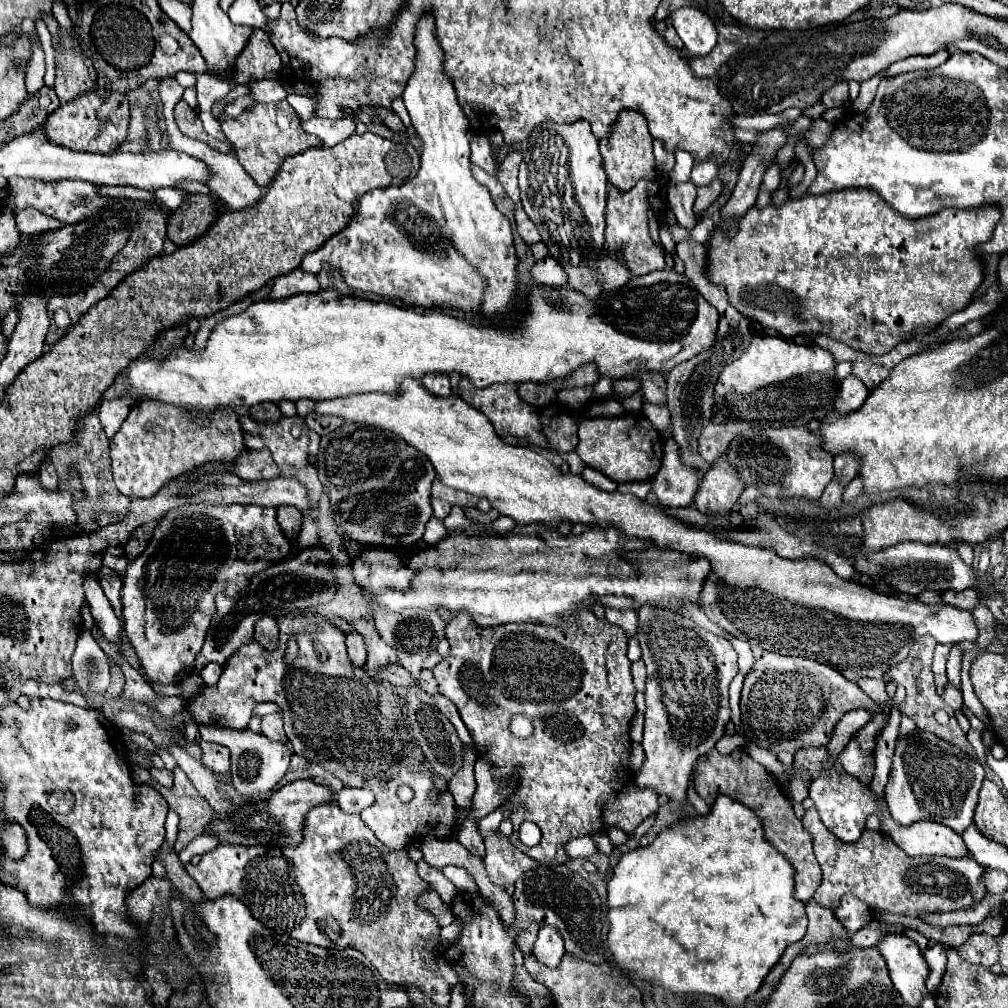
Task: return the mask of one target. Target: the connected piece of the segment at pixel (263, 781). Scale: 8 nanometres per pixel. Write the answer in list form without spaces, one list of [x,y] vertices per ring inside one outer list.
[[[200,724],[198,730],[200,730],[202,740],[218,742],[230,750],[230,754],[232,754],[232,770],[230,770],[232,784],[242,794],[260,794],[260,792],[274,790],[276,784],[284,778],[284,774],[290,768],[292,752],[288,750],[288,746],[284,742],[272,742],[262,734],[250,732],[248,728],[246,730],[234,730],[234,728]]]

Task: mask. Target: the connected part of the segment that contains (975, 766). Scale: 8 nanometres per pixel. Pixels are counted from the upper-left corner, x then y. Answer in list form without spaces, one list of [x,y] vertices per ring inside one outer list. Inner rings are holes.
[[[928,732],[910,734],[910,738],[898,738],[884,800],[890,808],[890,816],[898,824],[908,826],[920,820],[932,820],[962,834],[974,824],[974,808],[982,780],[982,766],[962,750],[956,750],[956,746]]]

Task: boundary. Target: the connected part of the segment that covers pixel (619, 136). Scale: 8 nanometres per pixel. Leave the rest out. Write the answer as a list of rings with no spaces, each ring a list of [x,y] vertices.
[[[622,110],[618,114],[618,120],[612,126],[610,136],[600,140],[600,154],[604,158],[608,182],[618,186],[624,192],[630,190],[640,178],[648,178],[656,174],[656,164],[654,164],[654,154],[652,154],[652,136],[648,132],[648,122],[644,114],[638,114],[636,110]]]

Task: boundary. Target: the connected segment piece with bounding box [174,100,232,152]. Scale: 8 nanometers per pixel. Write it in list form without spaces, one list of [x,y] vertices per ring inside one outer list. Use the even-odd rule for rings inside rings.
[[[180,100],[180,102],[176,104],[176,108],[174,108],[174,118],[176,118],[176,124],[178,124],[178,128],[180,128],[180,132],[182,132],[184,136],[202,140],[202,142],[206,142],[208,146],[216,146],[218,150],[230,152],[230,148],[232,148],[230,142],[220,142],[220,140],[208,136],[206,130],[204,130],[204,126],[202,126],[202,120],[198,118],[198,114],[196,114],[184,100]]]

